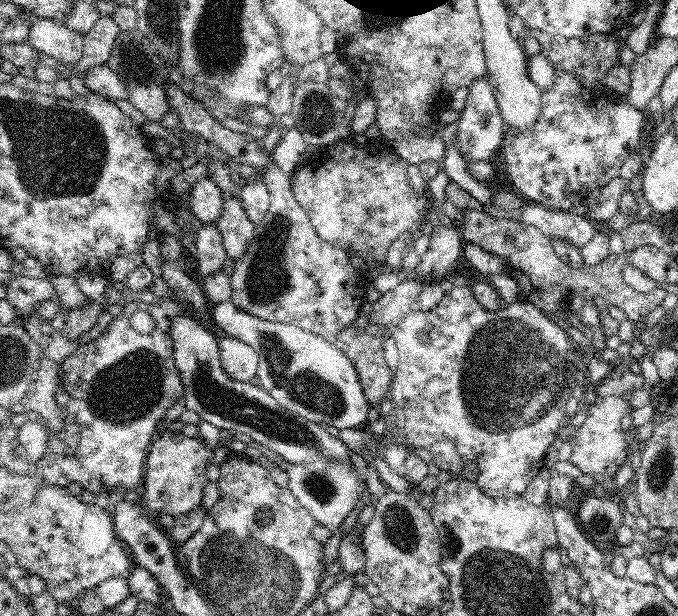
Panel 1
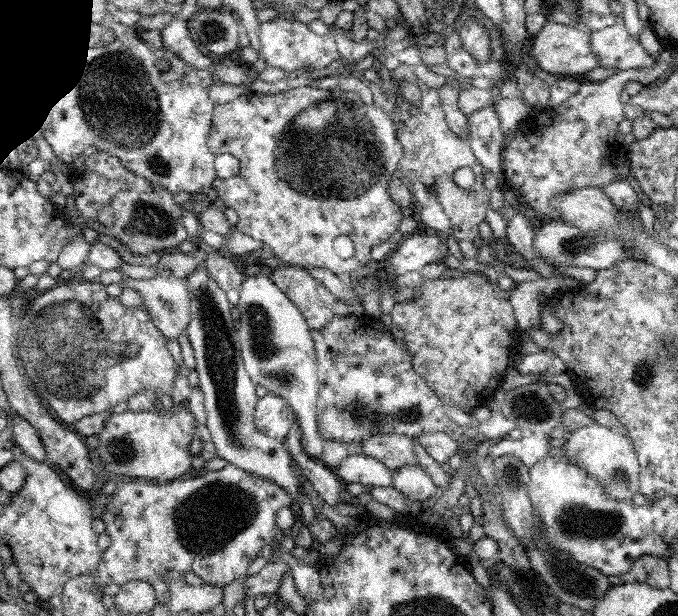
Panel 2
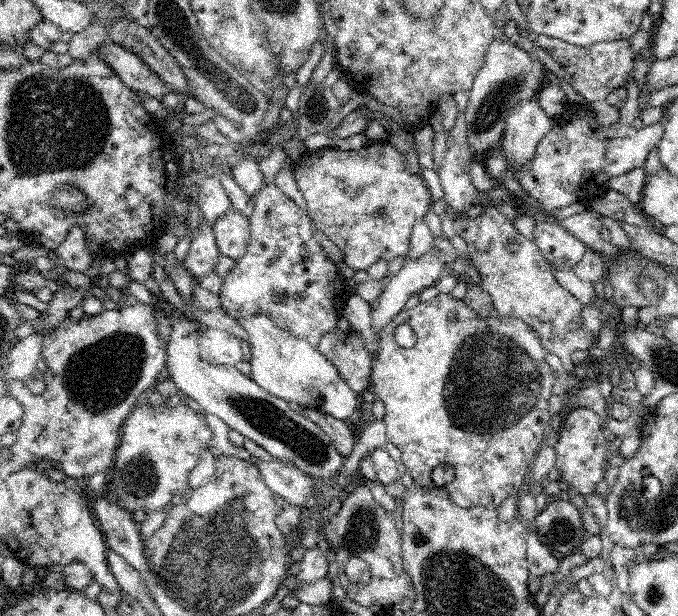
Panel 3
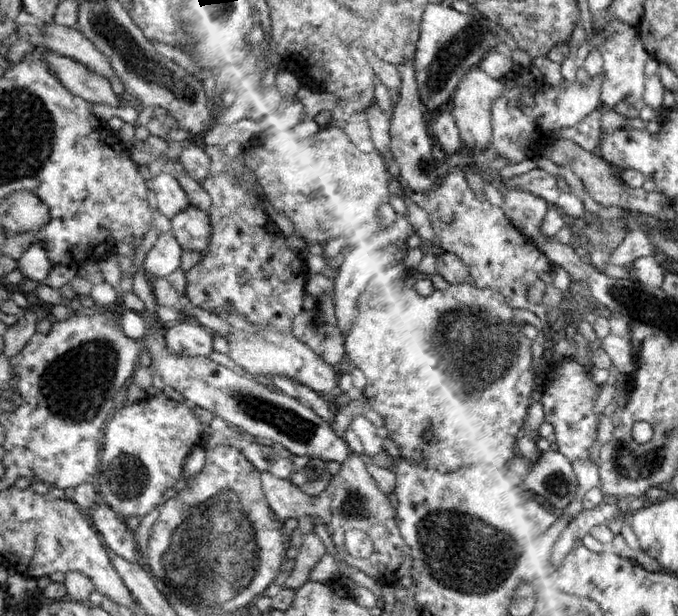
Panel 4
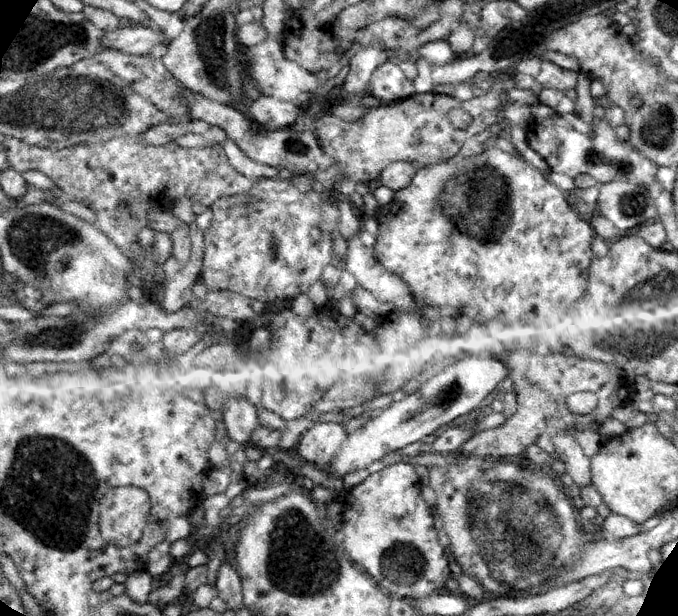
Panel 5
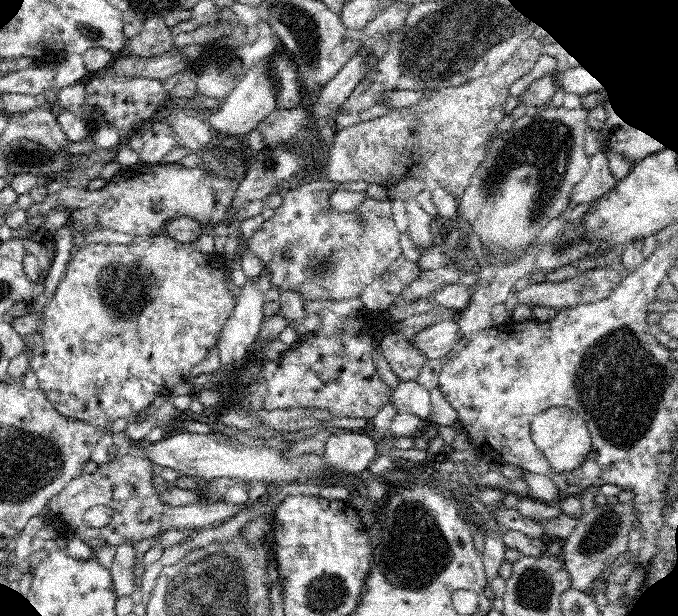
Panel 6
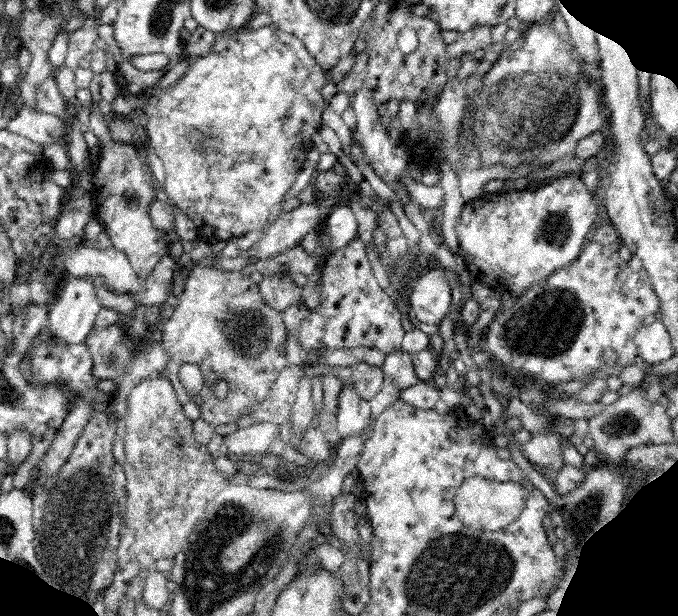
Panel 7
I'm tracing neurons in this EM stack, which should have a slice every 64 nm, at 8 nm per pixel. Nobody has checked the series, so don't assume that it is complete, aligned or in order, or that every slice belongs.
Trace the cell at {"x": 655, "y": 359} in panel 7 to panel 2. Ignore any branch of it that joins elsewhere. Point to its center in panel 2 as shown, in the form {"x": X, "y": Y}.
{"x": 135, "y": 597}

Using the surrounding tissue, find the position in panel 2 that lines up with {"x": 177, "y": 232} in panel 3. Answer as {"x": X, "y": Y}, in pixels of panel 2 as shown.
{"x": 364, "y": 498}

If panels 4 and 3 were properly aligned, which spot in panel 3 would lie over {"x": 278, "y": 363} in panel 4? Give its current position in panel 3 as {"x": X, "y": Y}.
{"x": 301, "y": 384}

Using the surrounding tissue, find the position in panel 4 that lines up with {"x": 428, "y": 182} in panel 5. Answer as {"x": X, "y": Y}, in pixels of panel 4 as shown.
{"x": 462, "y": 299}

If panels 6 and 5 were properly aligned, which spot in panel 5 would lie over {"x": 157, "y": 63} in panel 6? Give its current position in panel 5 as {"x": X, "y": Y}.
{"x": 358, "y": 11}

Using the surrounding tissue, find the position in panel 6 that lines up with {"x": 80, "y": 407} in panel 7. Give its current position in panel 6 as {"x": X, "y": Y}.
{"x": 335, "y": 88}

